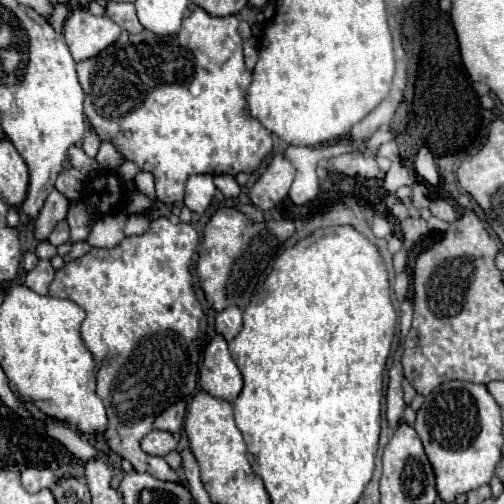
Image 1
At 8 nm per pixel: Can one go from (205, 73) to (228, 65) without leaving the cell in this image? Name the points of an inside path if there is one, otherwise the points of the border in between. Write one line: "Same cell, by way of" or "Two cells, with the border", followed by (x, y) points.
Same cell, by way of (225, 80)

